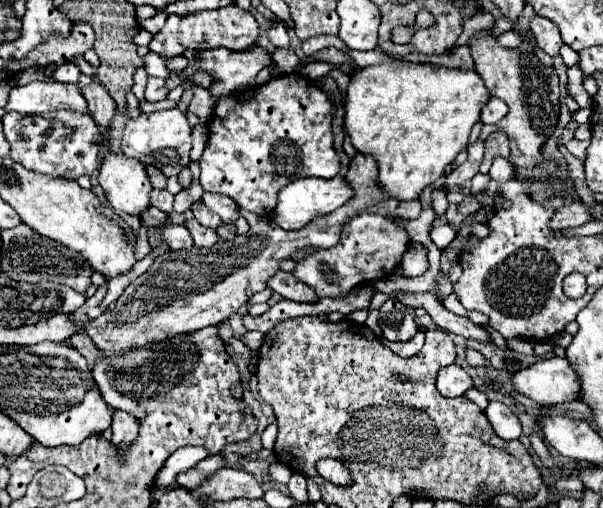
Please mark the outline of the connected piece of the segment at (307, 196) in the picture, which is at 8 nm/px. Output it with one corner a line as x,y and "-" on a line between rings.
337,174
331,180
323,180
323,178
301,178
301,180
295,180
295,182
287,184
279,192
279,202
277,202
277,208
273,210
273,220
283,230
301,230
313,218
323,216
323,214
331,214
333,210
337,210
339,206
343,206
353,196
355,194
353,194
353,190
347,184
347,180
345,180
343,174

